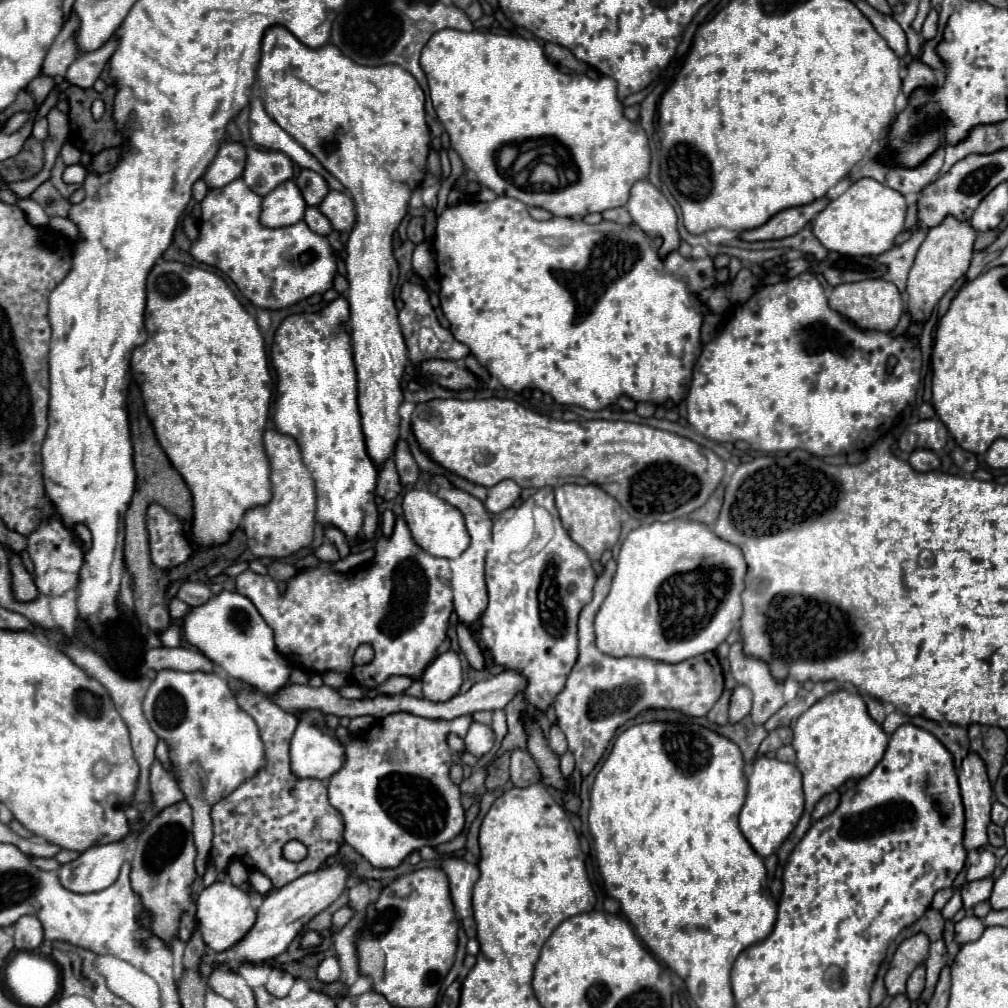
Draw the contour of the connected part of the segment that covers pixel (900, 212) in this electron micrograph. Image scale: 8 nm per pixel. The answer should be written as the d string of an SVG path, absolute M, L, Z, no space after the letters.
M862 178L812 220L812 232L826 250L846 256L878 256L892 248L894 238L904 228L904 218L906 200L900 192L872 178Z

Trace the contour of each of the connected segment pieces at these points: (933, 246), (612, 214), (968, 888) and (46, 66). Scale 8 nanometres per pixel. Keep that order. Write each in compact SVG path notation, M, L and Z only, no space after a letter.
M946 218L940 226L928 230L928 236L916 254L906 284L906 294L908 294L906 310L910 312L912 322L924 324L926 320L930 320L940 298L950 290L950 286L962 274L966 274L974 252L974 240L976 240L976 232L972 230L972 226L968 222L956 222L954 218Z
M624 206L604 210L602 216L604 216L604 220L612 220L612 222L620 222L620 224L630 224L632 222L632 218L630 218L630 214L628 214L628 210Z
M982 878L982 880L976 880L976 882L964 884L964 888L962 888L964 910L970 912L976 904L988 900L990 894L992 894L992 886L994 886L994 880L992 878Z
M72 14L70 20L64 24L62 32L56 36L54 44L50 46L44 64L42 64L42 74L44 76L64 76L66 68L76 60L78 48L74 42L74 36L78 32L78 18Z

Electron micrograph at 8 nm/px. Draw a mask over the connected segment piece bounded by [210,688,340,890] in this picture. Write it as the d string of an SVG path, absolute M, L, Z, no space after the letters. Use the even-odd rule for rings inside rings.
M240 688L236 690L236 700L240 708L256 720L268 762L254 778L246 780L228 798L220 800L212 808L214 842L212 842L210 862L218 870L220 880L224 880L230 862L238 858L248 870L258 870L264 876L268 876L274 888L278 890L302 874L316 872L330 856L338 852L340 844L322 842L316 828L318 818L332 812L334 808L328 802L324 782L316 778L298 778L290 768L288 748L296 728L296 716L276 706L272 698L264 696L258 690ZM288 840L300 840L308 848L308 856L300 862L286 860L282 856L282 846Z

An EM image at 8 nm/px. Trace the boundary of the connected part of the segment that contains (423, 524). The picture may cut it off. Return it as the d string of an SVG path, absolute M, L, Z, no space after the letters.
M426 488L408 490L402 500L402 510L404 510L404 520L412 532L414 542L428 554L438 556L438 558L456 558L468 548L470 536L466 532L460 510L450 506L448 502L440 500L434 492L426 490Z

